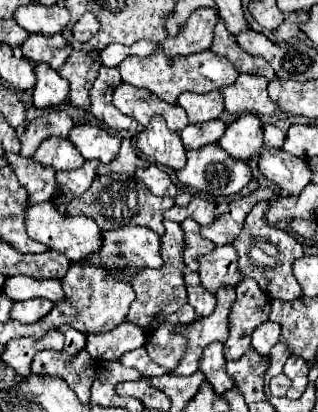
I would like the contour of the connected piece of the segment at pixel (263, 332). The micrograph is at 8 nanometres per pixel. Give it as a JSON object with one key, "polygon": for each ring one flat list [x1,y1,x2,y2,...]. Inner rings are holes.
{"polygon":[[266,321,262,323,260,327,254,329,252,333,252,347,262,353,262,355,268,355,270,349,280,341,280,325,278,323,272,323,272,321]]}

